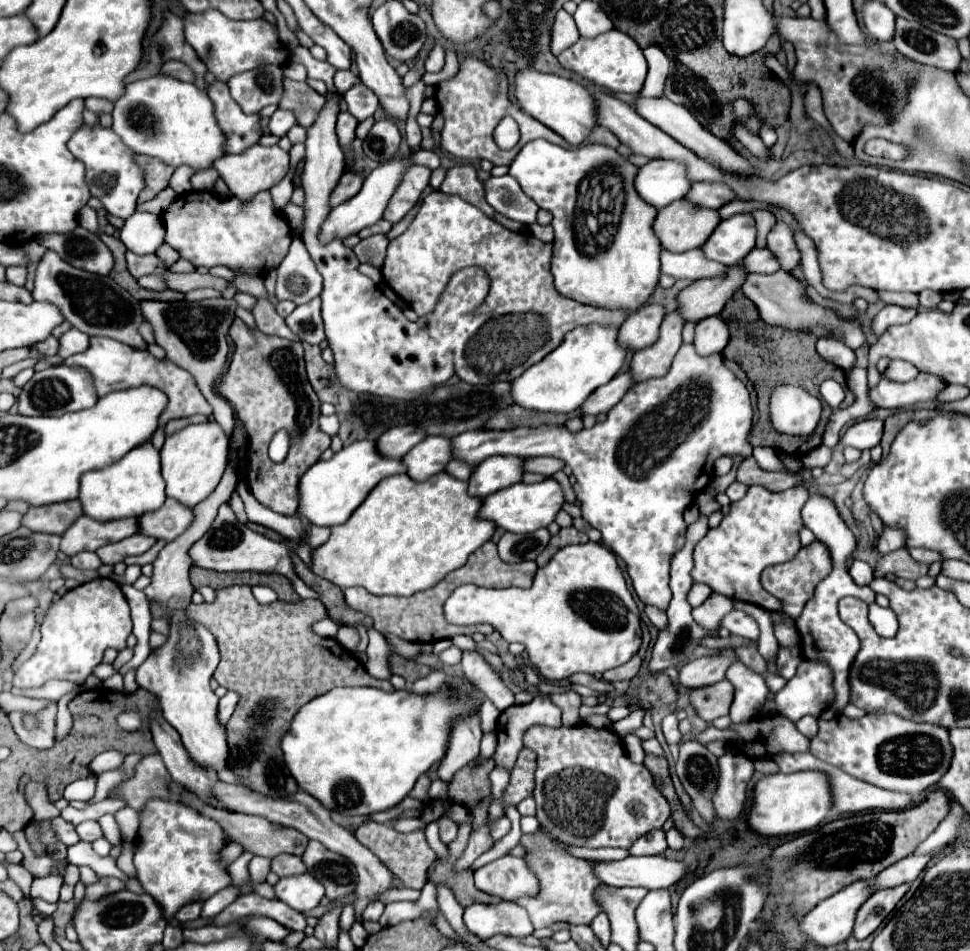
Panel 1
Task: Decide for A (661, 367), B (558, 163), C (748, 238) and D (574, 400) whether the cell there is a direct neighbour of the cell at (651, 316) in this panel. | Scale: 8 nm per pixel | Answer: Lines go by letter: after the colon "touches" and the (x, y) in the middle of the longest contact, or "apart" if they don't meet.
A: touches (656, 339)
B: touches (638, 308)
C: apart
D: touches (621, 342)

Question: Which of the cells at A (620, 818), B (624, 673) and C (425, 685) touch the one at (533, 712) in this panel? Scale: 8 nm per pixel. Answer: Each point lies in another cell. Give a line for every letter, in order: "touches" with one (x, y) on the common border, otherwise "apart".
A: touches (533, 726)
B: apart
C: apart

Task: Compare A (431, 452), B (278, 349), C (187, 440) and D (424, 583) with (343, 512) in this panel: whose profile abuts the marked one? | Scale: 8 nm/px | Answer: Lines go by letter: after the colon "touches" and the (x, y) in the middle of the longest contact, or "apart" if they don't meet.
A: touches (404, 464)
B: touches (298, 485)
C: apart
D: touches (366, 497)

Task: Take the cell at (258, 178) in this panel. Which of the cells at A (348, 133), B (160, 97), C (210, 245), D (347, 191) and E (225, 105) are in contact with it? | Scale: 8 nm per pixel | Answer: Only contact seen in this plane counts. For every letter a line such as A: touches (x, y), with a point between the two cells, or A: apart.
A: apart
B: touches (216, 159)
C: touches (249, 200)
D: apart
E: touches (242, 151)

